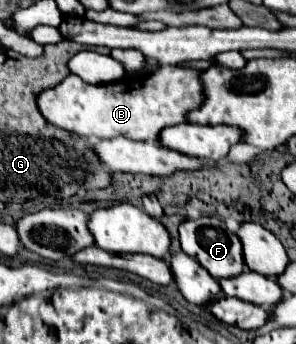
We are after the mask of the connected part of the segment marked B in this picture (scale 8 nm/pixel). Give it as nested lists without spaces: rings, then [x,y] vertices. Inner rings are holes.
[[[163,66],[137,80],[97,86],[69,74],[63,82],[59,82],[59,86],[43,90],[37,98],[37,106],[47,122],[81,138],[125,136],[131,140],[153,142],[165,126],[185,122],[185,114],[203,102],[203,88],[199,84],[199,70],[183,70],[179,66]]]

